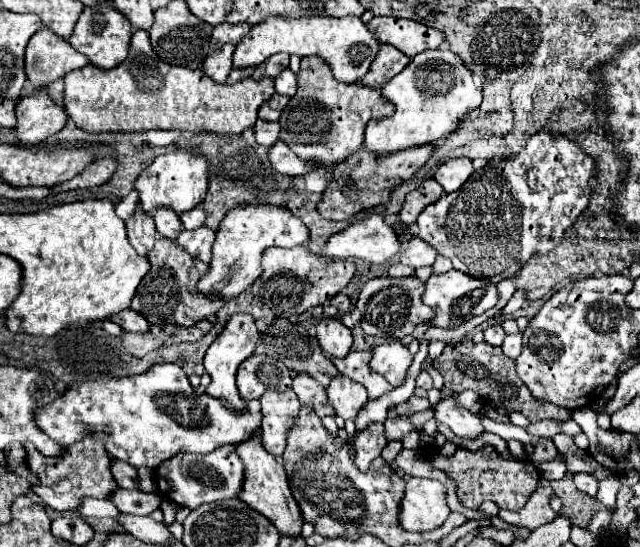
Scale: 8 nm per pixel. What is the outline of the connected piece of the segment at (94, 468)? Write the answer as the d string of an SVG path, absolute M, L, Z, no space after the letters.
M102 433L88 435L84 441L74 443L62 457L44 457L38 449L30 449L28 467L40 477L40 485L32 487L32 491L54 511L76 511L84 497L110 499L118 489L110 471L110 461Z

